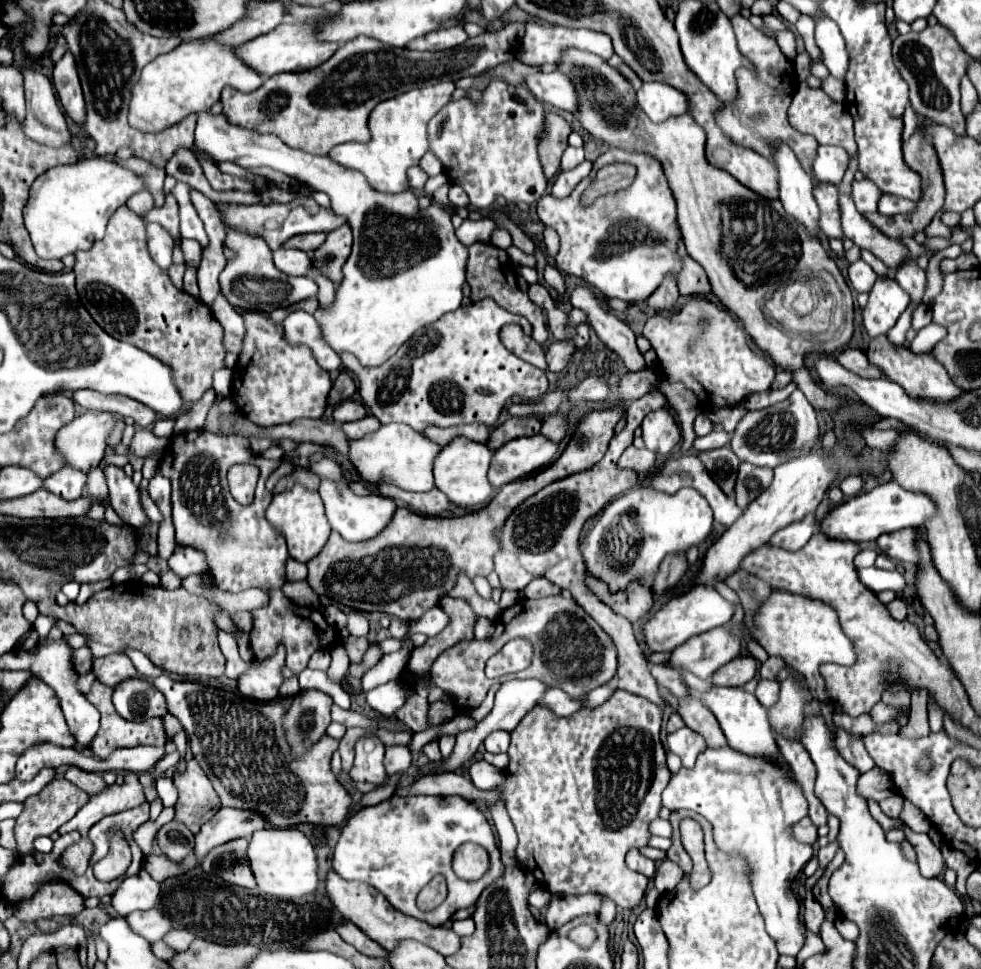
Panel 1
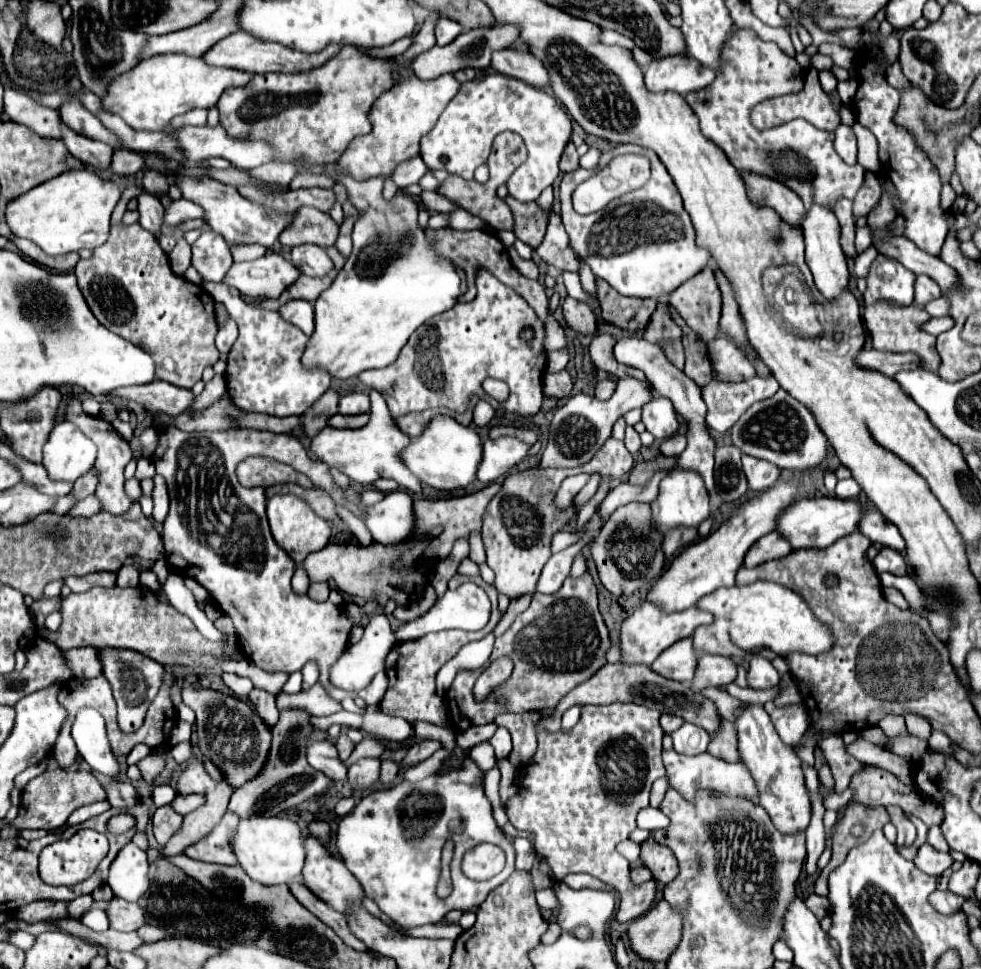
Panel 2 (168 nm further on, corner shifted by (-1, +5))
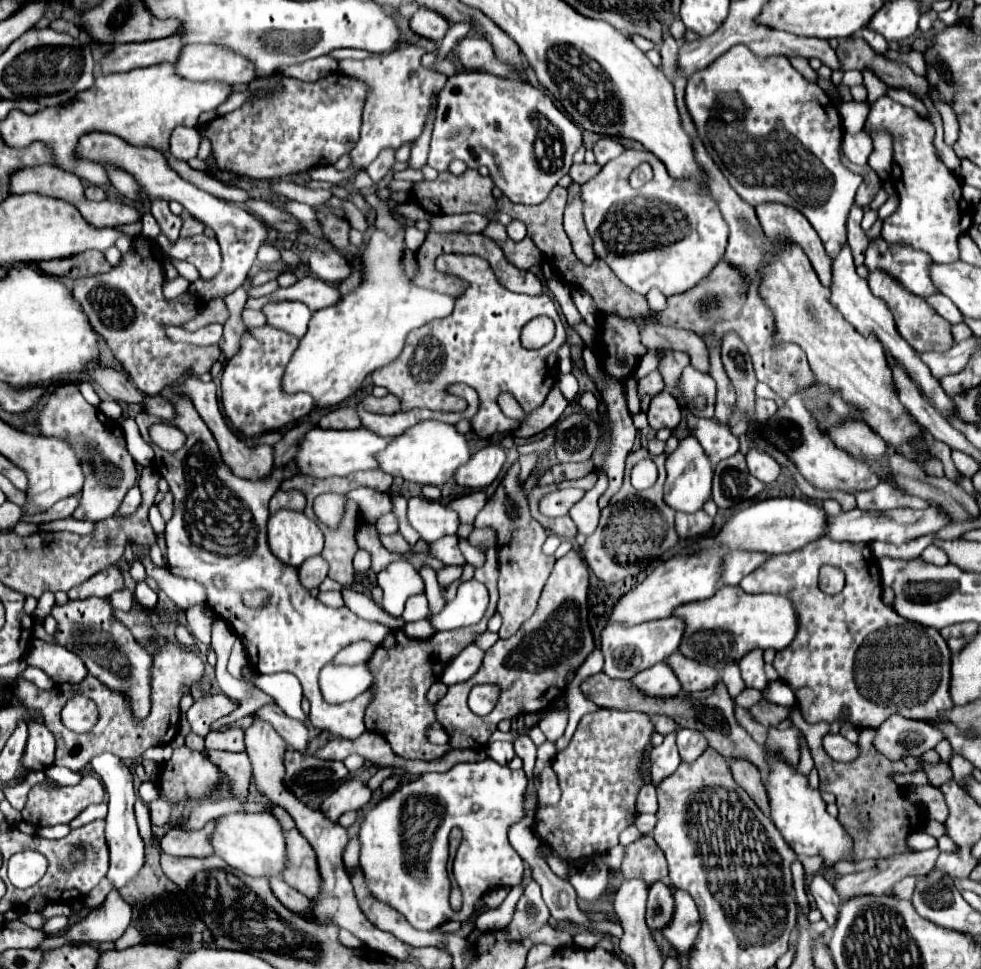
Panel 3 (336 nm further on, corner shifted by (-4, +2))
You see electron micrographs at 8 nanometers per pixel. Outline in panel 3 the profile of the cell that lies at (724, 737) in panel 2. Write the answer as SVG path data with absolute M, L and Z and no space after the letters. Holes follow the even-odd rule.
M728 758L728 762L730 762L730 772L732 772L734 780L738 782L738 786L742 786L748 792L748 796L760 806L760 810L764 814L770 814L768 796L764 790L760 770L752 762L742 760L742 758Z

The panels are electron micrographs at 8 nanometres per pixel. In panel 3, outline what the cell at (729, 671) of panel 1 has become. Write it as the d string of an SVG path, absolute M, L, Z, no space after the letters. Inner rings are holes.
M674 652L670 658L666 658L666 662L672 666L674 674L678 676L678 680L682 684L682 690L686 690L686 692L714 688L716 682L720 680L720 674L712 666L690 660L680 652Z

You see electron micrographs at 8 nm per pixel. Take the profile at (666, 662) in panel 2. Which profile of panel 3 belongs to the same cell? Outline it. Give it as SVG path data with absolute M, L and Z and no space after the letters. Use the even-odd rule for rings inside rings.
M658 662L658 666L642 670L630 682L648 696L674 696L682 688L674 670L670 670L666 662Z

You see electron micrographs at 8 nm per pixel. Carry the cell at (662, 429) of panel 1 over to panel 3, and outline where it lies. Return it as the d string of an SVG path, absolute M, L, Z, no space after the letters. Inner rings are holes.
M662 392L652 398L648 408L648 424L652 430L674 430L682 420L682 408L670 392Z

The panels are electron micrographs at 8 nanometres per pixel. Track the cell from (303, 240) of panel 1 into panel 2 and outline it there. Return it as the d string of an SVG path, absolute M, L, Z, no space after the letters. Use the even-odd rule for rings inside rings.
M301 207L295 211L293 221L279 235L281 245L295 247L299 243L315 243L319 247L335 245L339 235L339 225L331 219L329 213L323 213L313 207Z

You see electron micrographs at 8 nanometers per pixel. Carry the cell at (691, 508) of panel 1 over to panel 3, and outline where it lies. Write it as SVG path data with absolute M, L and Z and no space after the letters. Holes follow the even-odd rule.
M692 436L680 440L680 446L668 456L666 460L666 484L664 484L664 502L674 508L676 512L688 512L694 514L704 508L704 504L710 500L710 486L712 486L712 466L706 458L702 446L694 442Z

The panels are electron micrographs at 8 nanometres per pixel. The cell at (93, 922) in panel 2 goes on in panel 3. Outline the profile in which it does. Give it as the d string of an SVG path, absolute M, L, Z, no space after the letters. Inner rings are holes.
M54 916L54 918L50 918L50 924L46 924L42 930L46 934L58 934L58 932L66 930L68 926L70 926L70 918L66 918L66 916Z

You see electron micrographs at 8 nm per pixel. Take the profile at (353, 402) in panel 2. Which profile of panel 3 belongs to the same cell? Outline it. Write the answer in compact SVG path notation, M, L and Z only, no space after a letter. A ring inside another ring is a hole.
M392 394L384 396L384 398L376 398L376 396L366 396L362 400L364 410L372 412L372 414L396 414L400 410L400 400L394 398Z

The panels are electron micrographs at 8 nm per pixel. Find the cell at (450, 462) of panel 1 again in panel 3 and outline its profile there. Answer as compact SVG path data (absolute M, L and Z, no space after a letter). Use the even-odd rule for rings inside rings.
M426 420L406 430L406 434L394 438L390 446L378 454L378 464L380 464L380 470L384 470L390 476L400 476L408 482L416 482L422 486L430 484L430 486L442 488L442 484L454 482L454 472L458 470L458 466L466 464L470 456L472 452L470 452L468 440L464 434L456 430L454 424Z

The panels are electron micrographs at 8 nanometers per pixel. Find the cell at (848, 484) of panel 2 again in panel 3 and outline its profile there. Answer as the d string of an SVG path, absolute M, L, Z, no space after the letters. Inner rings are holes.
M880 482L872 490L860 490L854 492L856 504L862 510L892 510L892 508L928 508L926 500L910 496L910 494L900 494L892 486Z

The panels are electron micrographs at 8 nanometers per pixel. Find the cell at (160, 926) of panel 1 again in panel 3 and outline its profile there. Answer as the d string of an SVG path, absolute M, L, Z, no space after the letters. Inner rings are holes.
M112 890L104 904L94 908L84 920L70 926L64 936L48 936L40 950L50 950L66 942L116 942L132 922L132 906Z

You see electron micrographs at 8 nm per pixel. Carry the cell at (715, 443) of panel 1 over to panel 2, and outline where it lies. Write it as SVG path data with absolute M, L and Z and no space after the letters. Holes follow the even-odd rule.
M673 435L661 443L661 453L663 455L679 455L685 449L685 445L687 445L685 435Z

